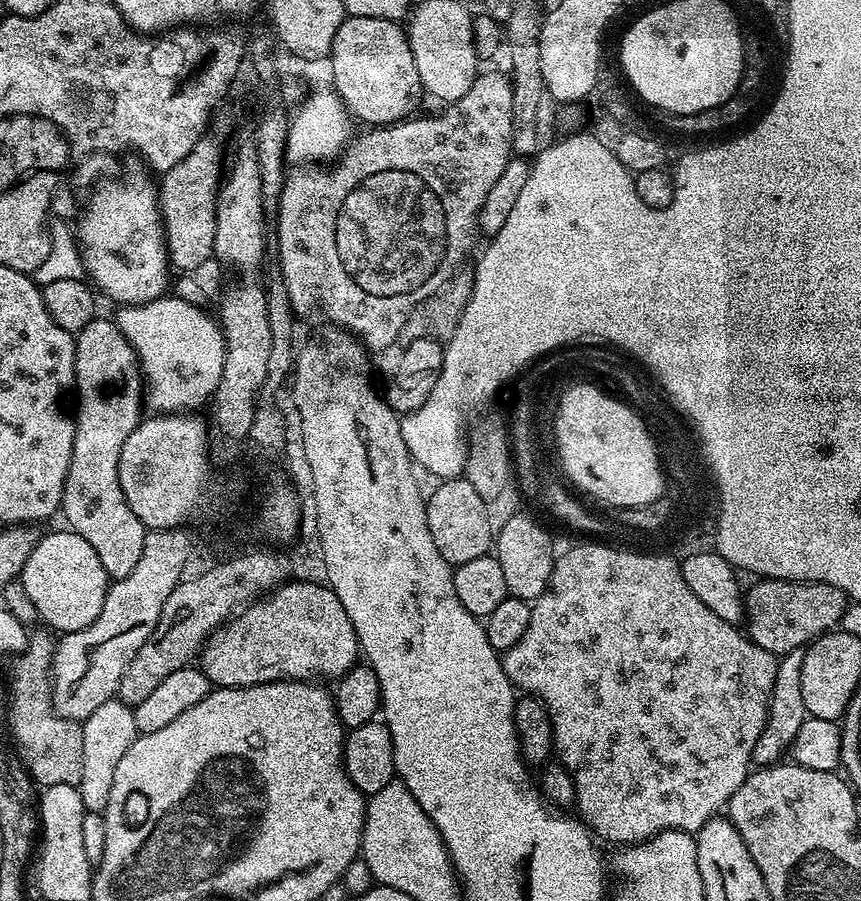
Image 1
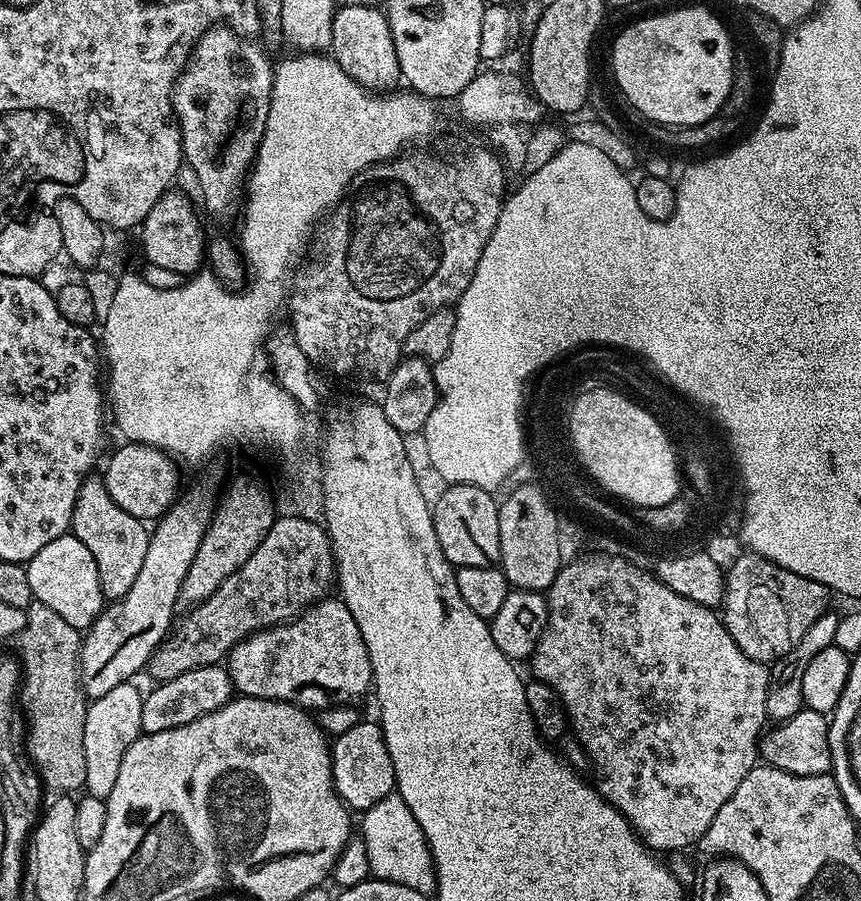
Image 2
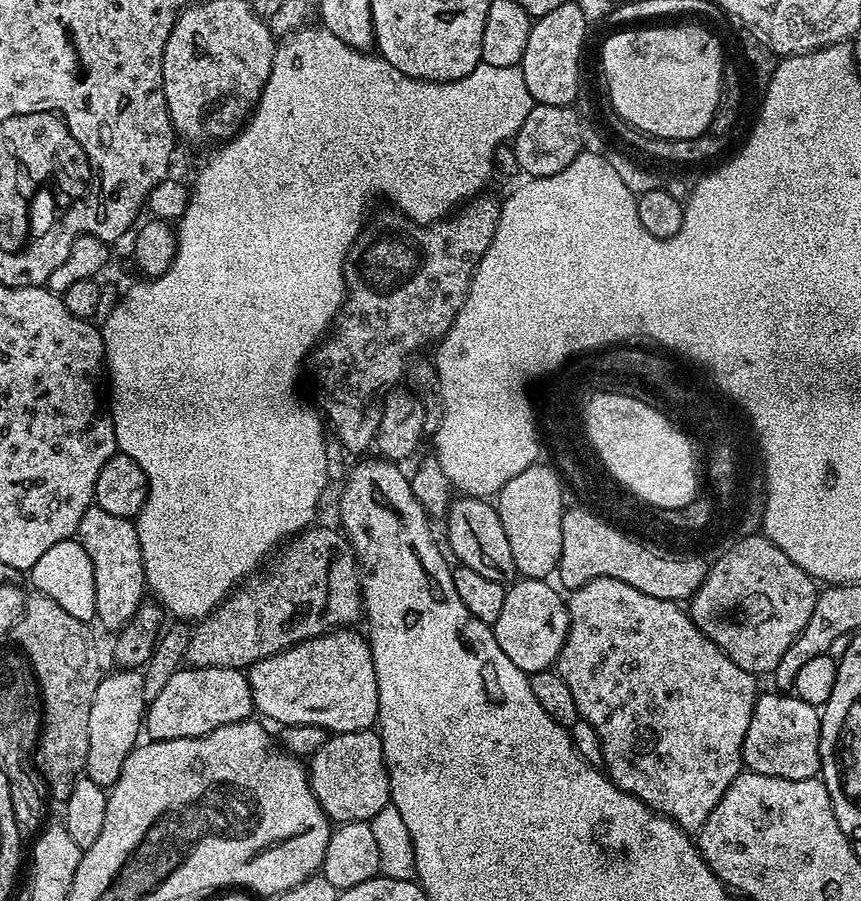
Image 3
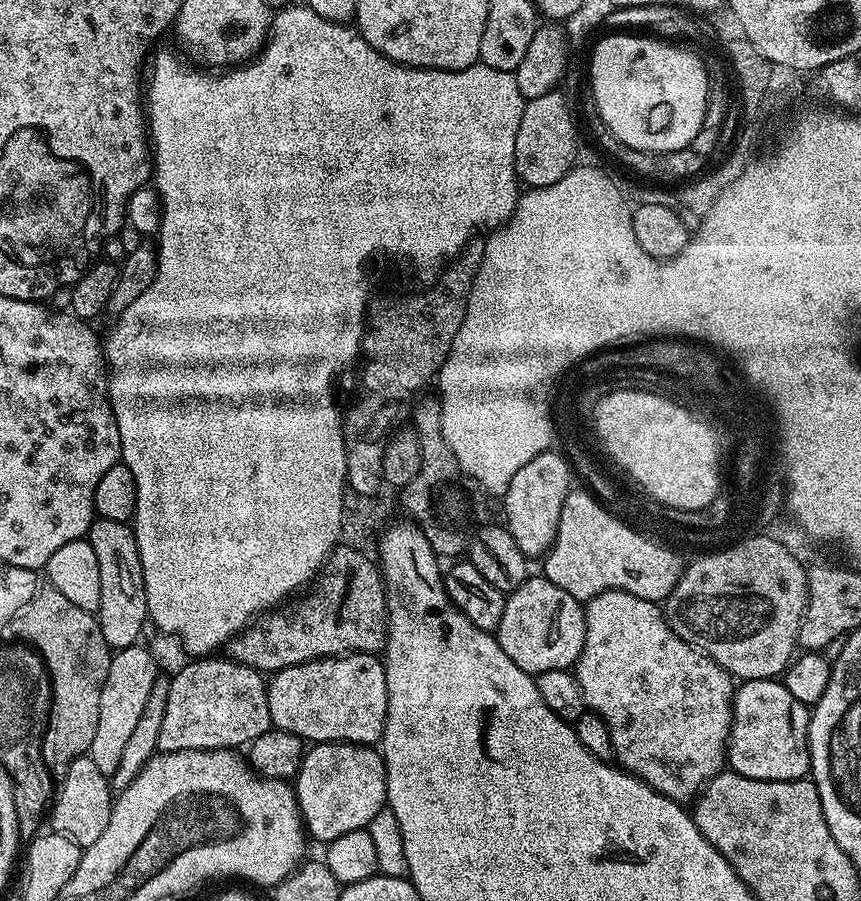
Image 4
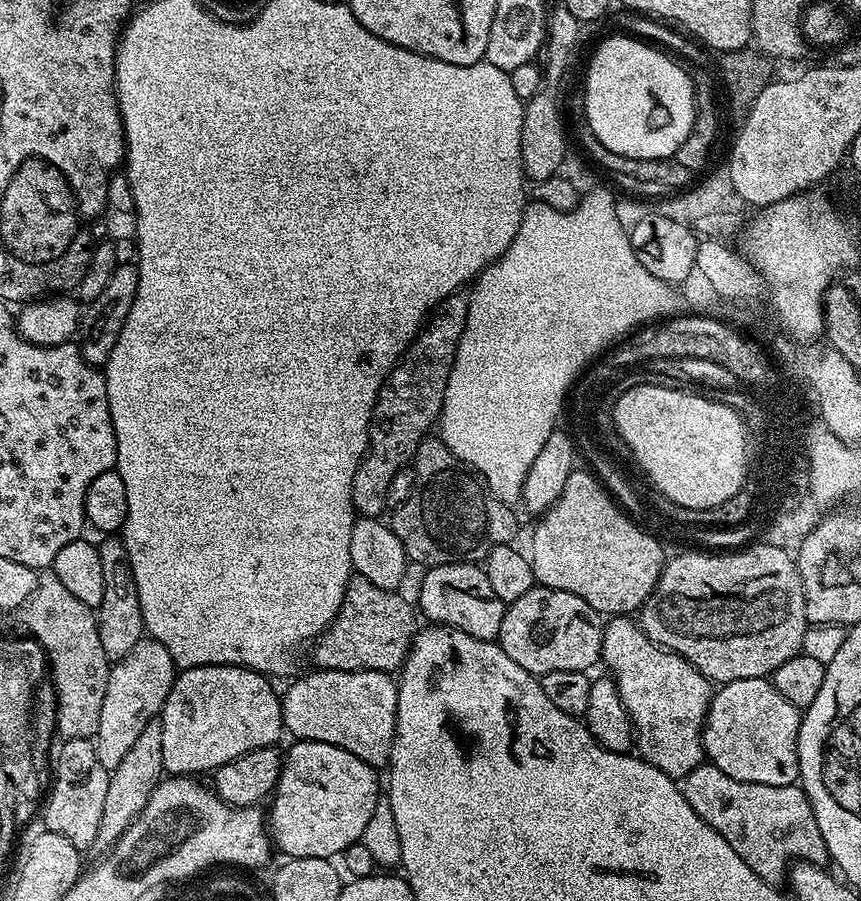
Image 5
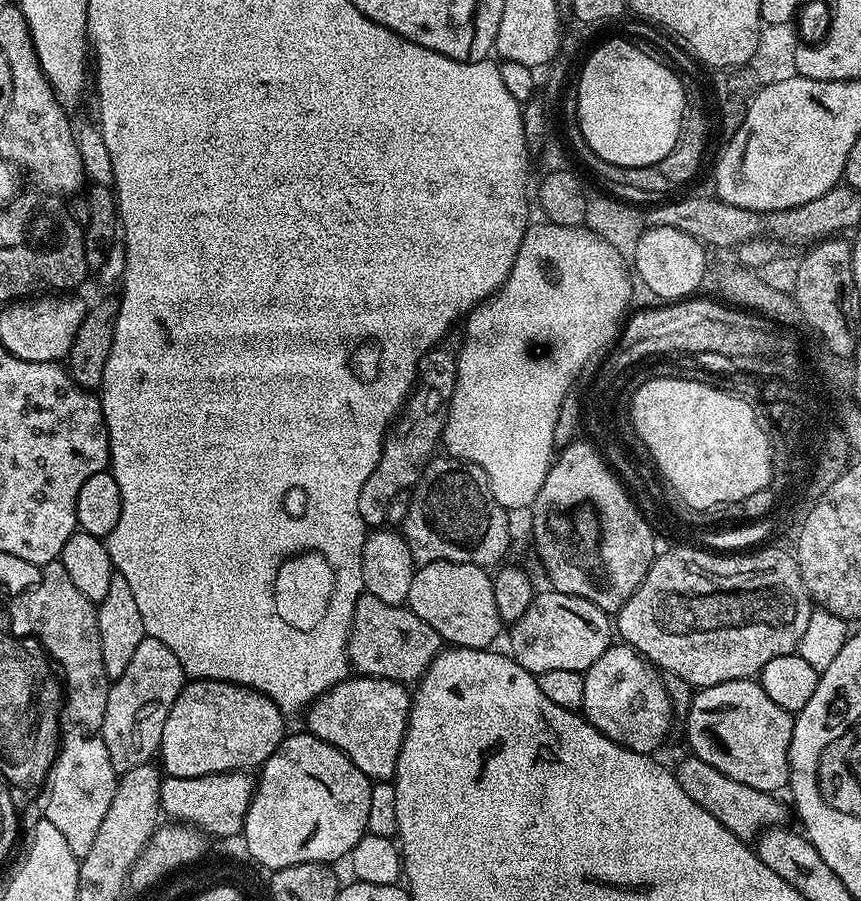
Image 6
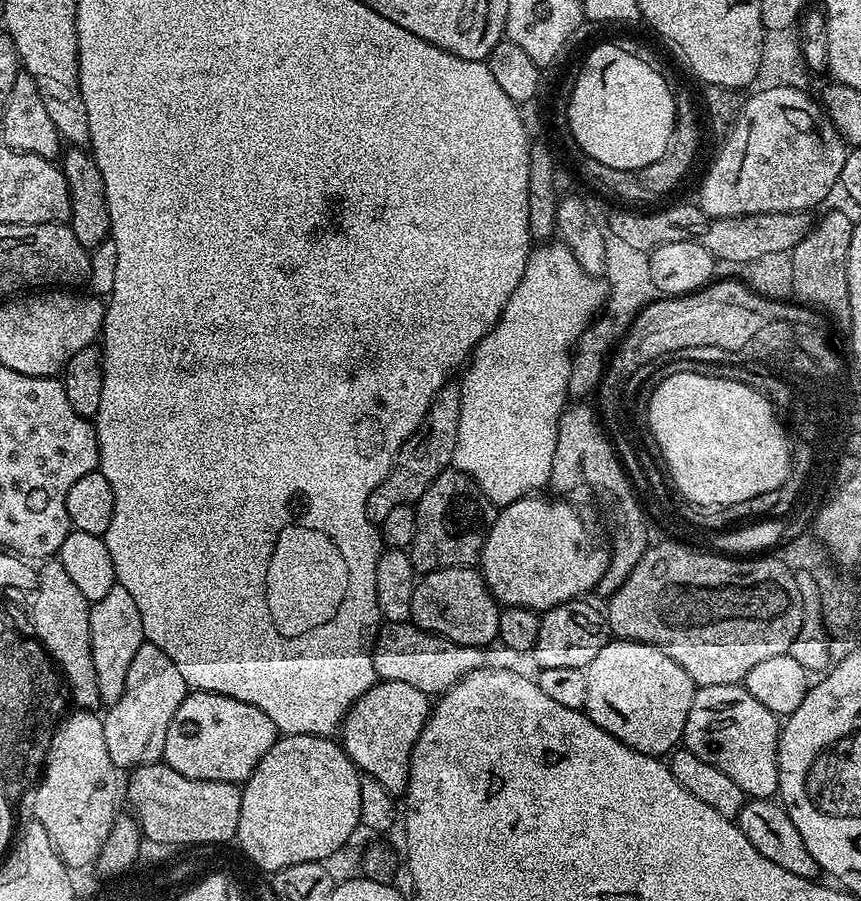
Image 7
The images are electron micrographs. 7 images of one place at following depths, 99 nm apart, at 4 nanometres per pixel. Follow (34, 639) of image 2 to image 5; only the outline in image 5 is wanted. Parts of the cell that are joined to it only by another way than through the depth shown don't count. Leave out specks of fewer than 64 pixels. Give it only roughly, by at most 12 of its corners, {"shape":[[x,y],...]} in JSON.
{"shape":[[58,574],[15,609],[44,649],[61,741],[92,740],[110,661]]}

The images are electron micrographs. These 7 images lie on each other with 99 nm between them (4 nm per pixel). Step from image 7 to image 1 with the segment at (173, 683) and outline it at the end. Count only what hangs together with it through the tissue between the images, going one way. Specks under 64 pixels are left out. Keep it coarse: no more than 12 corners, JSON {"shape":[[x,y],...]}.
{"shape":[[118,698],[82,722],[85,809],[103,813],[138,733]]}

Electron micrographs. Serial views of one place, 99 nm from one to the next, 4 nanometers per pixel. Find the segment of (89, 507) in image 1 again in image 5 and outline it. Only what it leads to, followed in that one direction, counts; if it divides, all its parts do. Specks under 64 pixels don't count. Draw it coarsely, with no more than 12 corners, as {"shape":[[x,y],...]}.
{"shape":[[104,538],[102,650],[121,660],[145,635],[123,539]]}

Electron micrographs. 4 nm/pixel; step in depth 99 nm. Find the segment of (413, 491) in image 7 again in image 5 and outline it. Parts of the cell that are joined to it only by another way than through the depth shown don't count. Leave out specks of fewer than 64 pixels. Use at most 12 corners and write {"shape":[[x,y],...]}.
{"shape":[[447,296],[380,389],[352,479],[360,516],[439,421],[469,297]]}

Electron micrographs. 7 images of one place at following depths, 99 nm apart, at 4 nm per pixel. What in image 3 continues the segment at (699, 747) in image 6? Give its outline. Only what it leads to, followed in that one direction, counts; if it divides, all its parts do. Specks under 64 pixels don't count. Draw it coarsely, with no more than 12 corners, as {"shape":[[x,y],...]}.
{"shape":[[757,695],[744,768],[774,778],[820,770],[820,712]]}

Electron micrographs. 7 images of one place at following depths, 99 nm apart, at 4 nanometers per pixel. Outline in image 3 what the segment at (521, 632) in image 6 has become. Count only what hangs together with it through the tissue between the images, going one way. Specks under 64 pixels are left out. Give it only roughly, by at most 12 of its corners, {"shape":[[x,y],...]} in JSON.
{"shape":[[517,579],[490,626],[525,674],[549,671],[568,605],[547,579]]}

